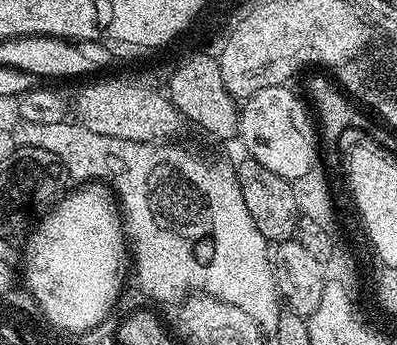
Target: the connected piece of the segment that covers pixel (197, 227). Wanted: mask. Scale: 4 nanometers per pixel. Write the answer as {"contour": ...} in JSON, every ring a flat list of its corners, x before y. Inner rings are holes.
{"contour":[[68,120,50,125,34,125,32,123,24,126,24,136,27,145,38,145,44,149,49,149,56,157,59,157,65,164,65,172,70,178,73,177,77,183,102,182,112,189,120,204,120,212,124,222,124,231,127,234,128,244,131,246,131,261,137,271,135,271,135,281,145,281,145,289,149,289,149,299,152,297,165,297,165,293,173,293,173,289,185,289,185,285,205,285,205,289,213,289,213,293,221,293,221,297,229,295,225,289,229,285,239,285,241,279,241,265,243,257,247,259,261,259,261,265,271,264,271,253,265,249,267,240,259,233,259,228,255,227,255,222,251,219,251,214,247,211,247,206,240,193,240,184,232,172,220,169,217,165,208,165,205,161,200,161,193,153,188,153,185,149,176,149,173,143,150,143,148,141,128,141,127,139,115,139,111,135,99,135,95,131,87,131,87,127,70,123]]}

